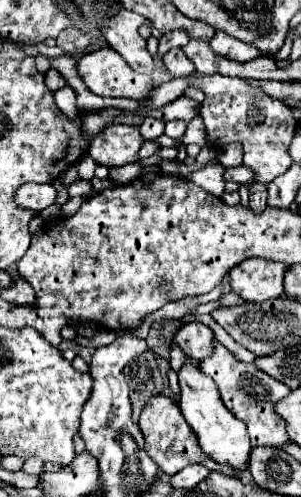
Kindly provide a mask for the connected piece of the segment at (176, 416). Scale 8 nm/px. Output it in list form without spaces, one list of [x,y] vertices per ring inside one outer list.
[[[155,395],[151,397],[139,417],[139,427],[141,433],[145,437],[145,451],[149,453],[149,457],[161,467],[161,471],[165,475],[175,475],[177,471],[181,471],[183,467],[191,465],[191,463],[201,463],[205,465],[209,471],[217,471],[225,473],[225,475],[235,475],[233,467],[225,467],[219,463],[213,463],[213,459],[209,459],[209,455],[205,455],[191,431],[191,427],[185,423],[177,403],[165,395]]]

